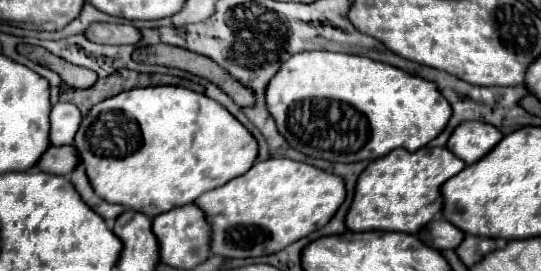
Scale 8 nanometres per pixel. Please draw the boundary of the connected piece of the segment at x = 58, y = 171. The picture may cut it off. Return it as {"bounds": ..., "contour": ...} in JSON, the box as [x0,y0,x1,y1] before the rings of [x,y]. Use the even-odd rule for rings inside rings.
{"bounds":[37,145,77,175],"contour":[[[51,145],[47,147],[47,151],[39,157],[37,161],[37,169],[45,171],[45,173],[53,173],[53,175],[67,175],[75,169],[77,165],[77,153],[73,145]]]}

